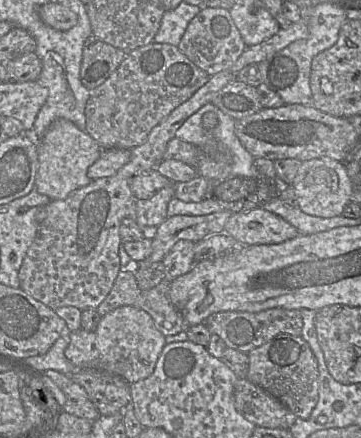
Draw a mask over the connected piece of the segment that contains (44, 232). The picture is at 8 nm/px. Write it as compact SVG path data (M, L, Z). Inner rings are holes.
M223 70L211 76L204 86L156 125L143 144L131 149L130 160L115 175L92 180L88 185L76 189L64 199L51 200L46 205L47 217L40 224L36 238L20 267L19 288L53 310L64 306L73 306L81 311L88 308L97 309L111 291L120 271L119 247L122 241L119 228L121 221L126 217L135 219L138 199L131 190L131 179L142 172L157 169L164 159L167 144L175 137L176 131L192 114L211 102L222 88L233 82L235 75L231 70Z

